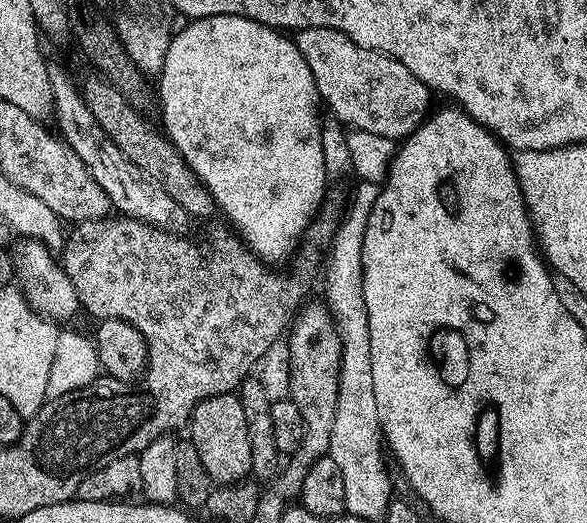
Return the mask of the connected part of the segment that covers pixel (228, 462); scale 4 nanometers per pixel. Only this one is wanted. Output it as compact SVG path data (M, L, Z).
M236 394L212 395L195 405L187 424L188 438L203 461L203 469L214 484L228 485L242 482L251 472L251 437L247 433L247 420L243 405Z

